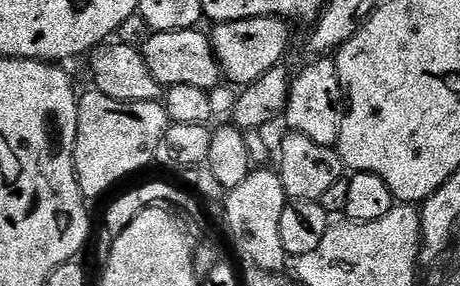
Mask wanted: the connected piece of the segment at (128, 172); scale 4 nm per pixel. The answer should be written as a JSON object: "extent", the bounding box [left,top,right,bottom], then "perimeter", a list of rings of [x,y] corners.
{"extent":[75,90,170,201],"perimeter":[[[96,90],[82,95],[77,102],[79,126],[75,146],[75,174],[86,201],[116,186],[120,180],[141,172],[156,161],[159,138],[170,126],[164,103],[151,101],[116,101]]]}

